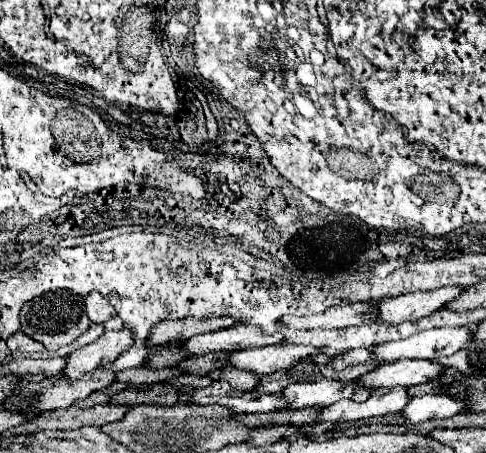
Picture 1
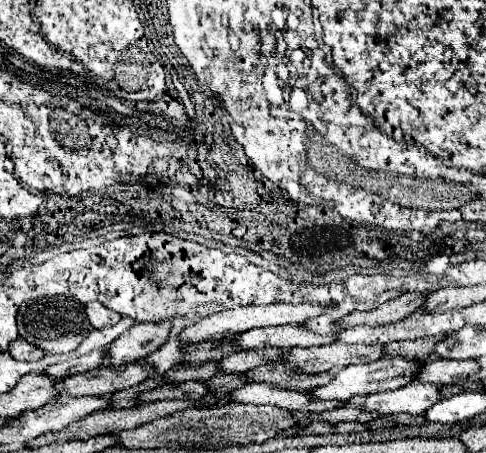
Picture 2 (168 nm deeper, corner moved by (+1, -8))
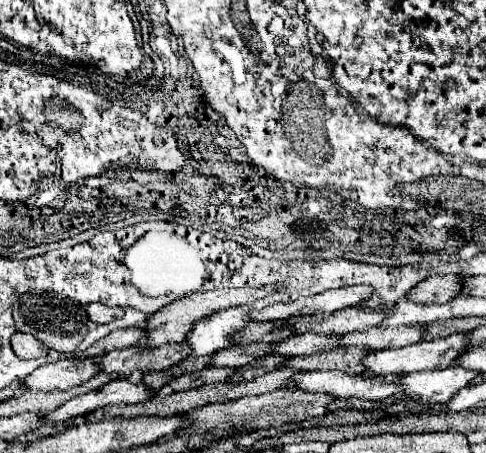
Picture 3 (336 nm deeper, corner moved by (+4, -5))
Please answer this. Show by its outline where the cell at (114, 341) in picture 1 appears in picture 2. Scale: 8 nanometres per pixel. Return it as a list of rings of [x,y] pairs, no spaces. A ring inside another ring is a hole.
[[[168,320],[134,324],[128,332],[124,332],[118,340],[110,344],[108,358],[112,366],[130,364],[130,362],[138,362],[146,358],[148,354],[152,354],[166,342],[170,328],[172,324]]]

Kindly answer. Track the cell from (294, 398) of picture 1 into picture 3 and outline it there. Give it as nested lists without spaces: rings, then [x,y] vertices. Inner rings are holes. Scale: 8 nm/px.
[[[449,335],[443,339],[433,339],[433,341],[419,341],[415,345],[399,347],[399,349],[383,349],[369,353],[363,359],[363,373],[361,377],[381,377],[381,375],[407,375],[407,373],[417,373],[417,371],[433,371],[433,369],[447,369],[453,365],[459,353],[467,351],[467,339],[465,335]]]

